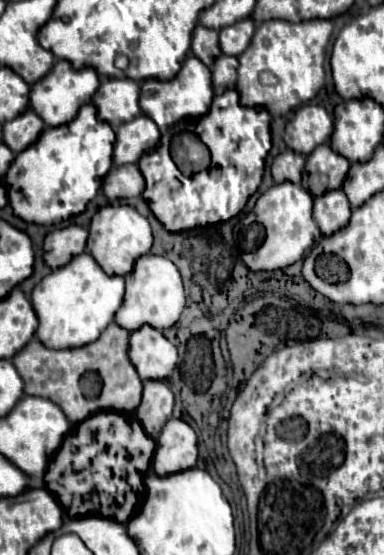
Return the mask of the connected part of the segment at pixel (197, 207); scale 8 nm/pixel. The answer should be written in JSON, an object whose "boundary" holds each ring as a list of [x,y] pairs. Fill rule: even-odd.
{"boundary":[[[235,89],[225,91],[223,95],[217,95],[215,101],[211,103],[211,109],[197,121],[197,131],[203,131],[201,140],[203,143],[211,143],[211,157],[213,163],[209,169],[195,173],[193,177],[185,177],[183,173],[179,173],[179,169],[175,167],[171,153],[169,153],[169,139],[161,139],[159,145],[151,151],[145,153],[139,161],[139,169],[145,177],[145,191],[143,197],[149,203],[149,209],[153,211],[153,215],[163,223],[163,227],[171,233],[177,231],[185,231],[185,229],[195,229],[195,227],[205,227],[205,225],[213,225],[213,223],[223,223],[229,221],[231,217],[235,217],[247,203],[247,199],[257,191],[257,187],[261,185],[263,179],[263,171],[265,171],[265,157],[271,149],[271,133],[269,133],[269,123],[271,117],[269,113],[259,107],[243,107],[239,103],[239,95]]]}

